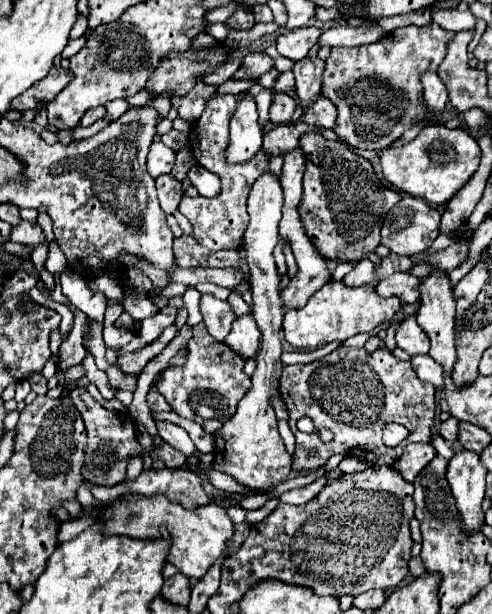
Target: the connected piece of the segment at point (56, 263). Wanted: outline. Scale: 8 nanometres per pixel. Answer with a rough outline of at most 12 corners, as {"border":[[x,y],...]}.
{"border":[[56,241],[48,247],[44,267],[51,274],[67,268]]}

